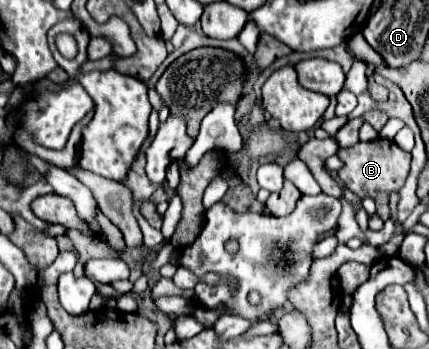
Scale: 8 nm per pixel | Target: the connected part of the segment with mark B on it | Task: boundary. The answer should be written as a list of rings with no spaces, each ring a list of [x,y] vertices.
[[[376,139],[376,141],[370,141],[370,143],[356,143],[350,149],[340,149],[338,157],[344,163],[342,169],[338,171],[338,177],[342,179],[342,183],[350,191],[354,191],[361,200],[366,195],[374,197],[374,201],[376,201],[376,213],[382,217],[382,221],[388,221],[392,217],[390,203],[388,203],[390,193],[398,191],[404,185],[404,181],[408,177],[408,171],[410,171],[410,159],[412,159],[412,155],[406,153],[406,151],[402,151],[394,141]]]

